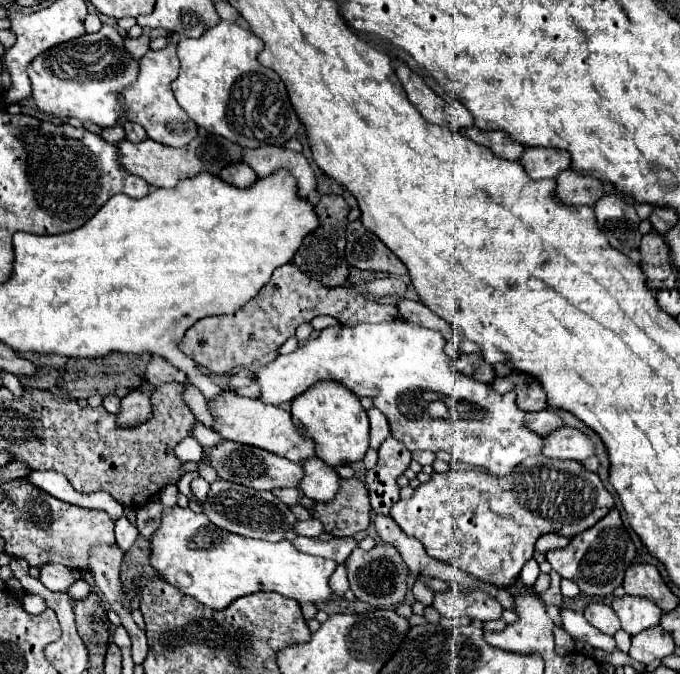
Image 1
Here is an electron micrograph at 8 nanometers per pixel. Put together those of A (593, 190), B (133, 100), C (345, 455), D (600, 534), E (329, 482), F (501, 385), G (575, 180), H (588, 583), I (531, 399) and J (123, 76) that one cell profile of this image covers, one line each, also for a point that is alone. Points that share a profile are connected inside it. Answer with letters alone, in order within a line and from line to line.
A G
B
C
D H
E
F I
J

